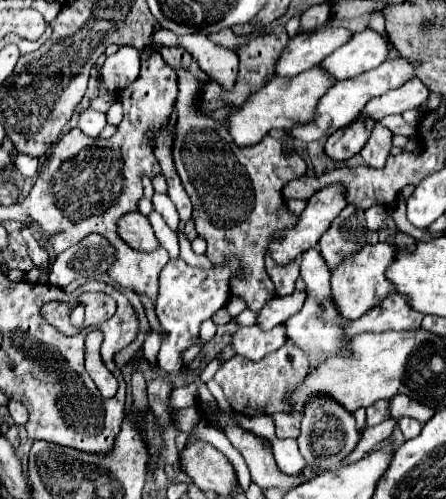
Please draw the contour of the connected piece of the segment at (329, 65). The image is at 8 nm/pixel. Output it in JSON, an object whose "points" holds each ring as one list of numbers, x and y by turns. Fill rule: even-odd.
{"points":[[373,29,353,35,345,45,321,61,321,69,335,81,351,79,379,67,387,57,387,39,381,39]]}

